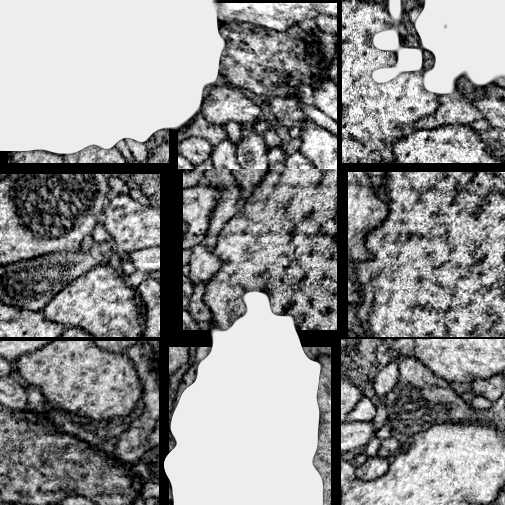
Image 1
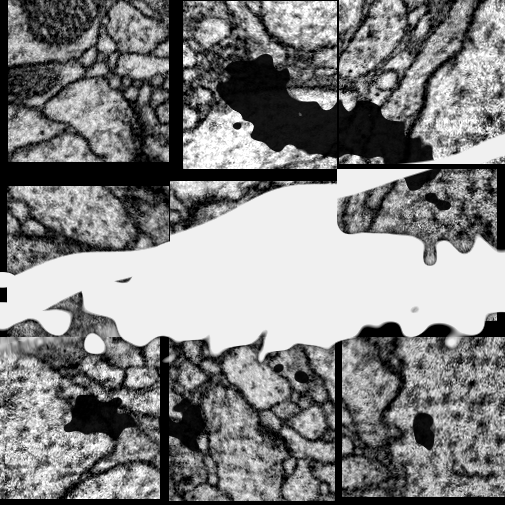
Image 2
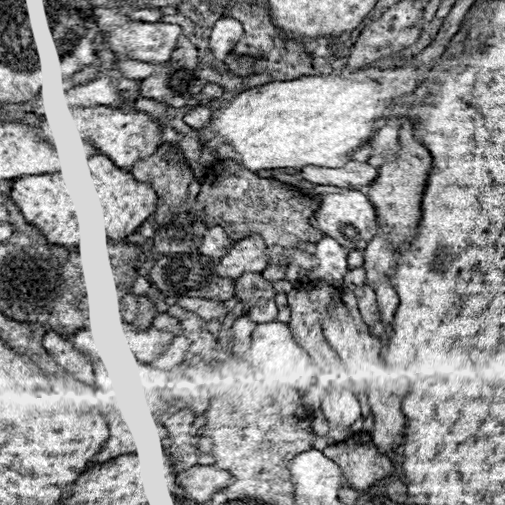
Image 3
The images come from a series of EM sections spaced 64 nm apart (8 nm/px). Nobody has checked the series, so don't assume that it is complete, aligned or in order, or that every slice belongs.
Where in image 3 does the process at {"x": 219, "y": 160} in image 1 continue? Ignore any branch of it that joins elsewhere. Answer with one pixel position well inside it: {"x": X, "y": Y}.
{"x": 244, "y": 330}

